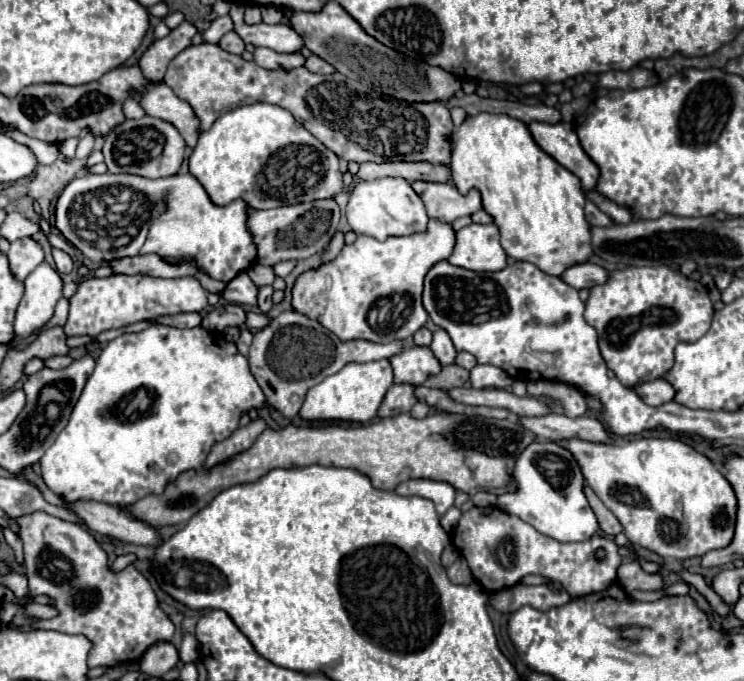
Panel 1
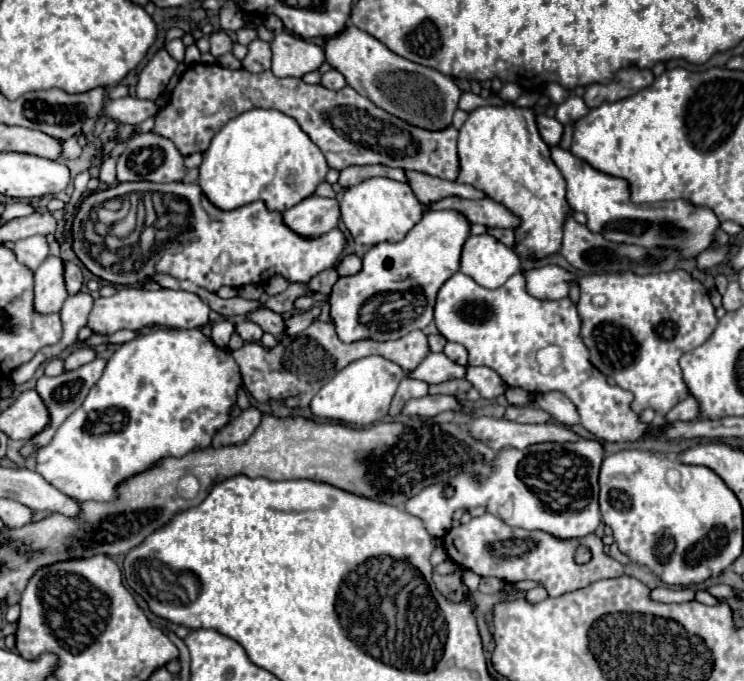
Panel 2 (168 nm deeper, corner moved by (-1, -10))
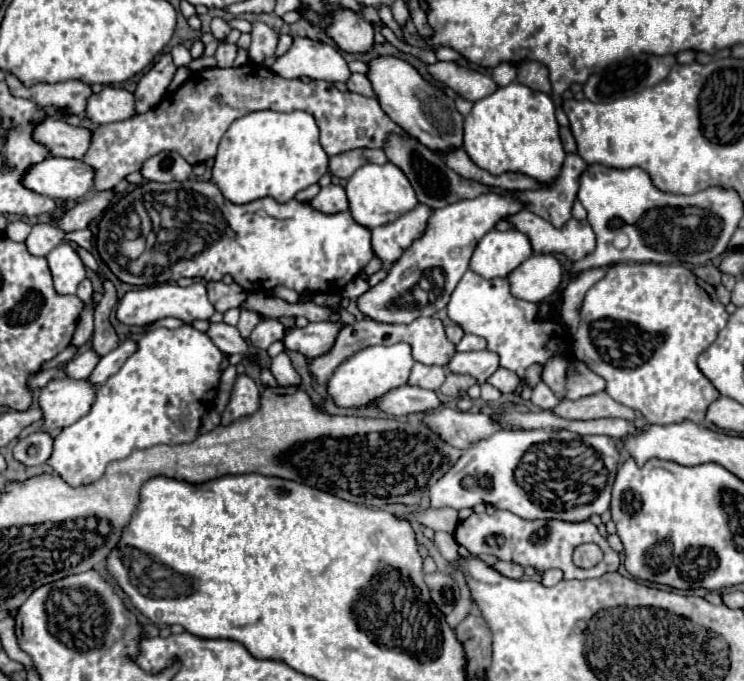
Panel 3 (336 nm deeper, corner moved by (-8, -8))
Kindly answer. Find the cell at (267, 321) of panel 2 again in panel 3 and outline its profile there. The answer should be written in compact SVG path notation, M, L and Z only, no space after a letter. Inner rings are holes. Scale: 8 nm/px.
M311 322L305 328L287 328L283 336L285 350L301 352L307 358L319 356L331 348L339 328L333 322Z

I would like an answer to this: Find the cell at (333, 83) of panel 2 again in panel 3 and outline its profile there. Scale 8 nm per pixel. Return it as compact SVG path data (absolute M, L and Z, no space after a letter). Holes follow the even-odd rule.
M351 74L345 84L347 84L347 88L349 88L351 92L359 92L359 94L363 94L363 96L375 96L375 94L371 92L371 84L369 84L369 80L367 80L365 74Z

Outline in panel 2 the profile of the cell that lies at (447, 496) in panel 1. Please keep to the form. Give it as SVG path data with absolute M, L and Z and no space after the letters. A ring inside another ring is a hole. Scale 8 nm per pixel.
M576 440L576 442L542 442L536 446L528 446L526 450L502 448L498 450L492 470L486 478L478 478L478 474L456 474L448 480L448 484L432 484L424 488L420 494L406 502L406 512L420 518L424 528L432 536L444 536L450 530L452 514L460 508L472 510L476 506L484 506L490 514L502 518L508 526L524 528L524 530L544 530L556 538L578 538L592 534L602 516L598 508L598 474L600 462L604 460L604 446L600 440Z

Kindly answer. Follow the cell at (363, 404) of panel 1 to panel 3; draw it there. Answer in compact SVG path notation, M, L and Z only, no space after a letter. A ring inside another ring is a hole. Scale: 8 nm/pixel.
M395 344L391 348L383 348L383 346L365 348L363 352L357 352L355 356L351 356L347 362L343 362L333 372L333 378L327 384L327 394L333 398L335 406L341 406L341 408L373 406L389 390L395 390L395 388L407 384L413 364L415 364L415 360L411 358L409 344Z

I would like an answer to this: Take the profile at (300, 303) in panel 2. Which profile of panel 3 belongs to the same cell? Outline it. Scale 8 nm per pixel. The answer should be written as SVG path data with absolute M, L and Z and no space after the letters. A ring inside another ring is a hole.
M357 277L344 287L342 296L350 300L356 299L361 296L361 294L369 290L369 288L370 286L365 280L363 280L361 277Z

